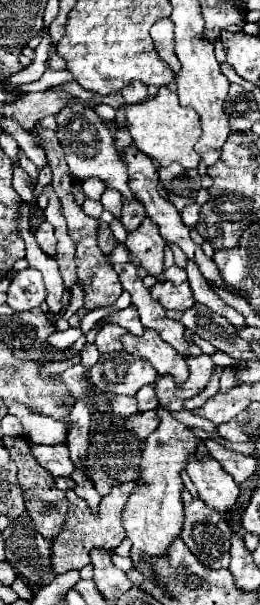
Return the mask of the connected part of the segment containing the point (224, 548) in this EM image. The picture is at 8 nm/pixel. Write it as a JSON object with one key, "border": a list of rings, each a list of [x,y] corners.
{"border":[[[184,489],[184,525],[180,537],[184,543],[212,569],[228,567],[232,529],[224,517],[208,507],[200,497]]]}

